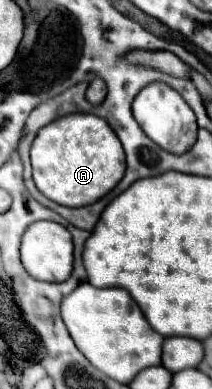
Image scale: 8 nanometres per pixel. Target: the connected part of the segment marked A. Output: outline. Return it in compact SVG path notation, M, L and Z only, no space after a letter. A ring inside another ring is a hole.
M66 114L44 126L34 138L32 170L36 188L62 206L88 206L108 194L124 176L124 150L110 124L94 114Z

